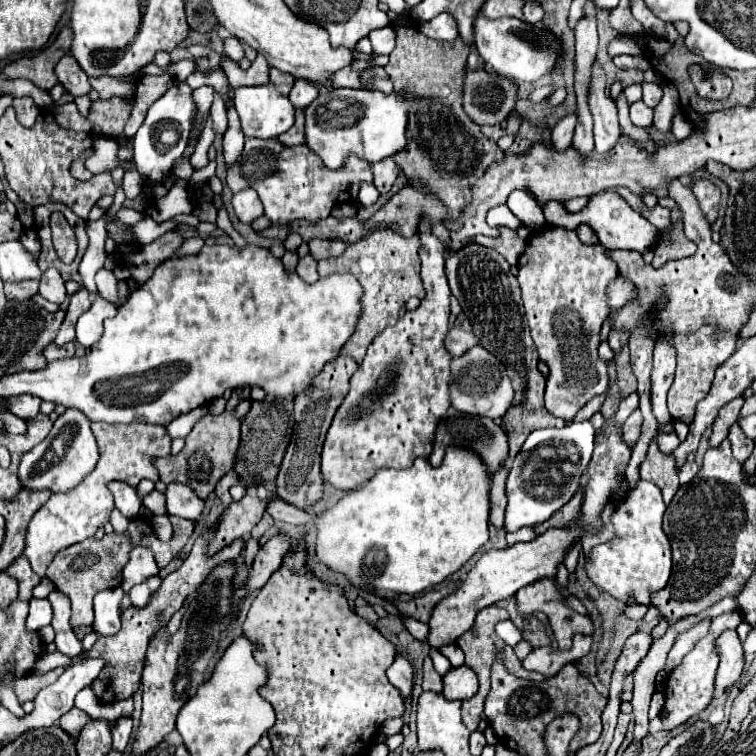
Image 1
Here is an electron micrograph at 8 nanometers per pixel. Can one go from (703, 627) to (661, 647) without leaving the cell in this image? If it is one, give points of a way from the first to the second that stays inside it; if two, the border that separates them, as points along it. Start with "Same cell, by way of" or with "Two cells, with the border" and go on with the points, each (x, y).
Two cells, with the border (665, 671), (667, 655), (674, 645), (674, 640), (682, 632), (689, 630), (694, 624), (700, 623), (703, 619), (711, 619)

